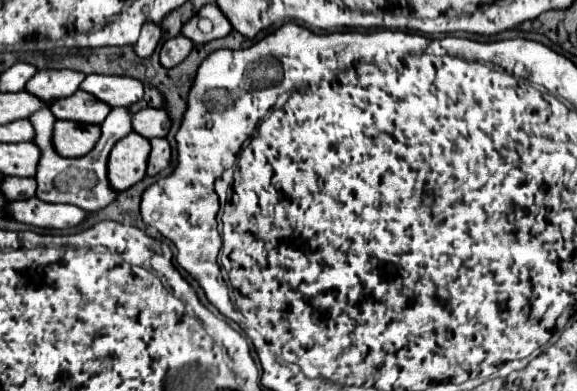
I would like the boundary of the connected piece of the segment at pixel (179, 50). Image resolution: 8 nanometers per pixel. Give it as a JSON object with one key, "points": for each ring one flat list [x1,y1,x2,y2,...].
{"points":[[175,36,171,40,167,40,163,46,161,46,161,52,159,52,159,62,163,68,173,68,177,64,181,64,181,60,185,60,191,52,193,44,191,40,187,40,185,36]]}

